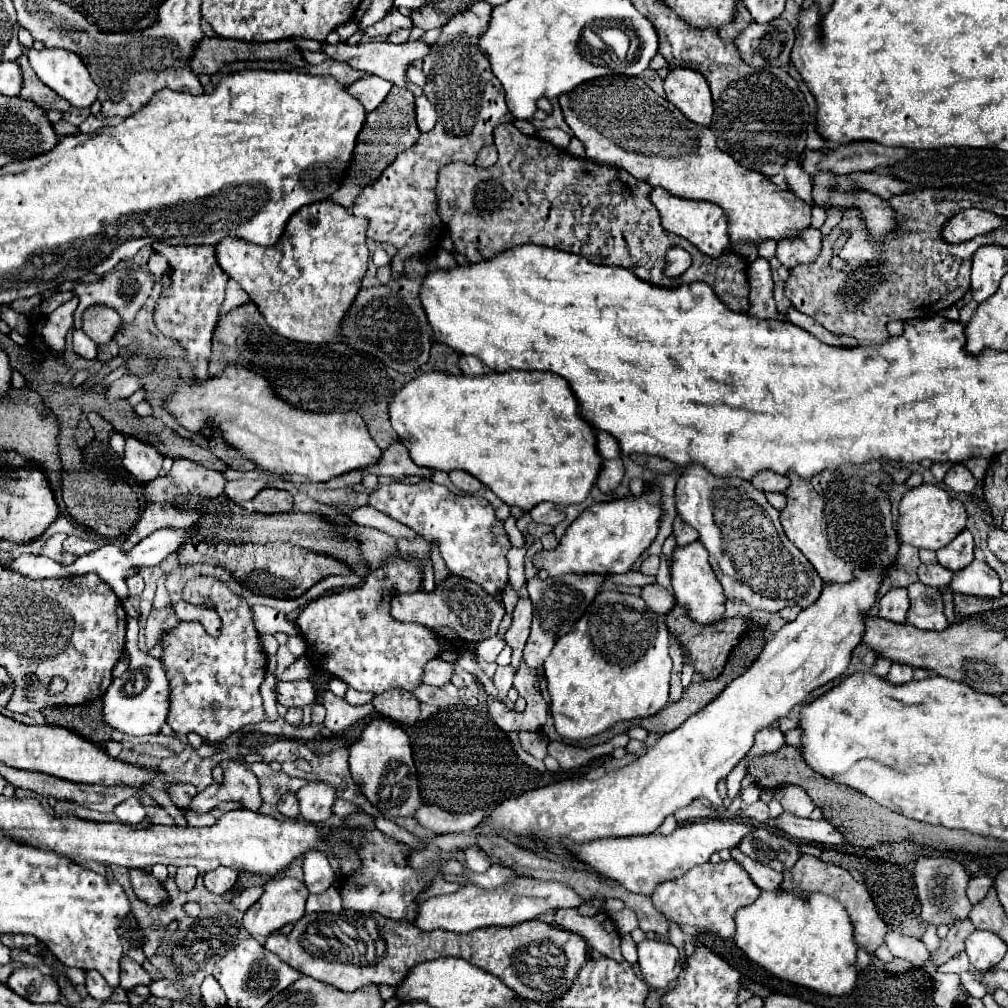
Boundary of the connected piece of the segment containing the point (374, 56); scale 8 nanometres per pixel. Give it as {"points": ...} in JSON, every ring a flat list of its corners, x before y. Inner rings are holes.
{"points":[[338,42,338,44,322,44,322,54,326,54,332,60,346,62,354,70,362,70,366,74,376,74,380,78,386,78,394,84,402,84,407,87,405,74,410,62,422,60,430,52,430,46,424,42,404,42,404,44,390,44,390,42,362,42,356,46,350,46,348,42]]}

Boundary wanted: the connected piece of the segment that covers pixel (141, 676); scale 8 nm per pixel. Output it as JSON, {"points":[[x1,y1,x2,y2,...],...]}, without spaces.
{"points":[[128,618,126,626,126,650,130,654,130,666,128,670,114,678,106,694,102,696,102,722,108,724,114,730,120,730,122,734,130,736,144,736,144,734,158,734,162,724,166,722,168,714,168,682,166,672,162,670,162,662,158,658,152,658,150,654,144,654,138,650,138,622,132,622,136,618]]}

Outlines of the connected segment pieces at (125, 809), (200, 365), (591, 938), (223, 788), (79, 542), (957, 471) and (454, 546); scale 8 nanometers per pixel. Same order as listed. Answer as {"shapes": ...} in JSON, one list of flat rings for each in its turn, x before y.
{"shapes":[[[138,798,124,800,122,804,118,804,118,806,114,808,114,814,116,814,116,818,118,818,120,822,124,822,124,824,140,824,140,822,144,820,144,816,146,816,144,806,142,806,142,802,140,802]],[[156,242,152,248,154,252,162,254,172,268,172,282,166,290,162,290,154,306,154,324,164,336,170,336,182,344,182,348,188,352,194,376,198,380,206,380,212,332,218,322,220,304,224,302,228,274,216,264,216,254,212,246,166,246]],[[562,908,554,914,554,924,558,928,580,934,590,948,600,952,602,956,610,956,612,960,624,962,620,954,620,934,616,932,614,922,606,914,582,916,574,908]],[[224,760,220,766,224,770,224,782,214,782,206,790,198,792,194,800,186,808,182,808,182,816,186,816,188,810,198,814,210,812,220,802,242,802,242,806,246,806,248,810,260,810,262,798,256,774,236,760]],[[70,536,66,538,64,542,64,552,70,552,70,554,86,554,86,552,92,552,98,548,98,542,92,542,92,540,84,540,84,538,78,538,78,536]],[[954,464,950,468,950,472,946,474,944,482,954,492,972,492,972,488,976,486,976,480,974,480,972,472,964,464]],[[423,479,418,484,392,482,388,486,380,486,372,492,370,504,412,528,429,544,437,543,447,567,454,574,470,578,490,594,502,592,508,584,506,552,512,546,504,532,504,524,496,520,494,506,488,500,476,496,462,498,440,484]]]}

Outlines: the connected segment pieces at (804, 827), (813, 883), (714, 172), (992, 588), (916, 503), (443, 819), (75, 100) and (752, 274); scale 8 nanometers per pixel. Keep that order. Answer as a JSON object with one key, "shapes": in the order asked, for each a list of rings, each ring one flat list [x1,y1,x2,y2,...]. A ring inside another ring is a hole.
{"shapes":[[[782,812,778,818,774,818,774,826,788,834,790,838,798,838,800,842,814,842,814,844,842,844,842,836,830,822,822,820,810,820,810,818,798,818,790,812]],[[802,854,800,860,796,862,796,866,792,870,784,872,784,890,798,894,798,896,812,894,812,892,822,892,826,896,832,896,834,900,844,904,844,908,850,916,850,922,854,926,854,940,856,940,858,948,864,948,866,952,876,952,876,948,884,944,884,938,888,934,888,926,878,916,876,906,874,906,866,886,860,884,858,880,854,880,852,874,846,872,844,868,834,866,834,864,826,864,826,862,822,862,814,856,808,856,808,854]],[[606,76,598,80,584,82,572,92,558,96,566,124,572,128,574,136,584,144,586,156,592,162,616,166,626,170,638,180,648,182,650,186,662,186,670,194,686,200,708,200,718,204,728,216,728,236,732,242,762,242,762,240,782,240,790,234,798,234,810,226,810,206,796,198,790,190,780,190,776,184,768,182,762,174,748,170,734,162,728,152,722,152,716,146,716,138,706,126,688,122,676,106,666,98,660,98,650,90,640,78,630,76]],[[974,560,966,568,954,572,952,590,958,594,968,596,982,596,982,598,996,598,1000,596,1000,578,998,574,980,560]],[[920,484,918,488,912,488,900,500,898,510,900,510,900,528,898,528,900,542,928,550,938,550,950,544,950,540,966,528,966,518,968,518,964,504,952,498,938,484]],[[426,804,420,806,414,814,414,818,418,820,420,826,436,832,436,834,452,834,452,832,470,832,474,830,474,826,478,826,482,822,482,818,486,816,484,810,476,810,470,814,452,814,452,812,444,812,434,804]],[[30,48,28,60,36,76,72,106,88,108,96,100,98,86,92,82,84,62,74,52,62,48]],[[758,258,756,262,750,264,748,268,748,280,750,280,750,308,748,314,754,318,770,318,770,320,786,320,776,310,774,304,774,282,772,282,772,272,768,266,768,260]]]}

